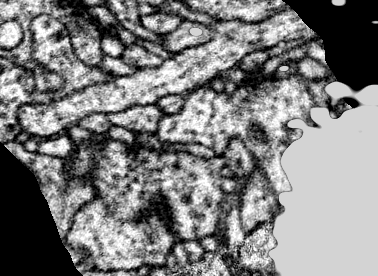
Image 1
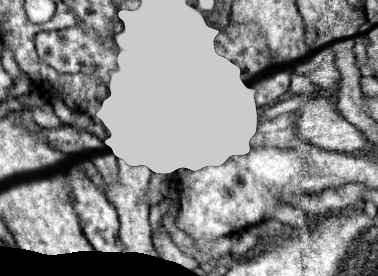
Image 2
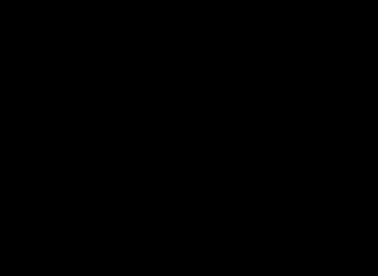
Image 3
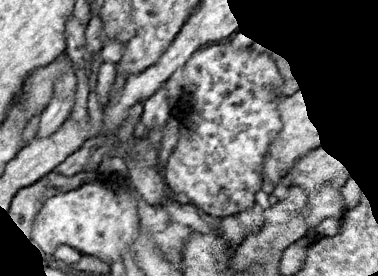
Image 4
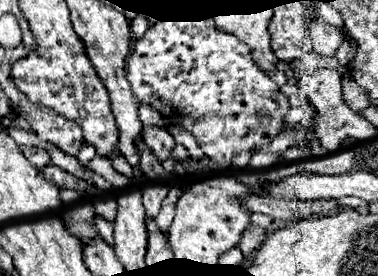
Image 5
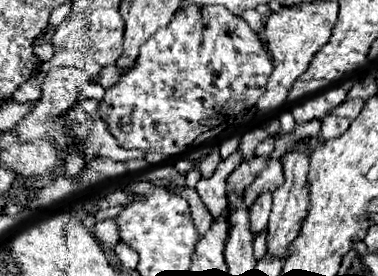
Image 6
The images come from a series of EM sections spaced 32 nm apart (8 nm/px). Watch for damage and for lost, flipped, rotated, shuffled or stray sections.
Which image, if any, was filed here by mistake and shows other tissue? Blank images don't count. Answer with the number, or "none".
none

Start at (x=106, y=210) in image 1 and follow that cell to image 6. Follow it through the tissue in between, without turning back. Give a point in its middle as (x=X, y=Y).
(x=148, y=3)

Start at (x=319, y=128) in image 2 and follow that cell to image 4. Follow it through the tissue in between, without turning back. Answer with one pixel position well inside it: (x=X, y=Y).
(x=204, y=267)

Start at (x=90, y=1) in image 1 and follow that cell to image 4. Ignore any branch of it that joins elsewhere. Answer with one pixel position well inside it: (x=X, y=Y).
(x=81, y=9)

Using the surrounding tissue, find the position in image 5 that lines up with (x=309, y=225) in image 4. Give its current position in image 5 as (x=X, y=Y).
(x=334, y=68)

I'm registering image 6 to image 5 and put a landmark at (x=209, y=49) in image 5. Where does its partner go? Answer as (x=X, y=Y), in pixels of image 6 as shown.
(x=183, y=46)

